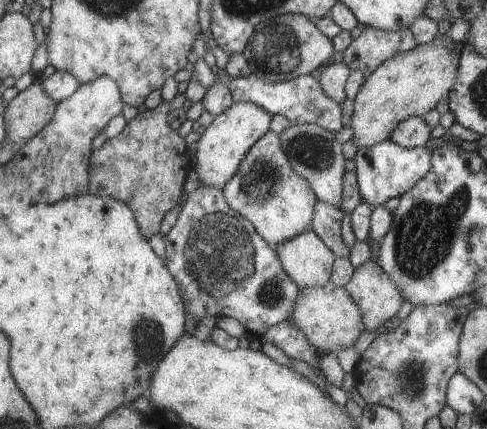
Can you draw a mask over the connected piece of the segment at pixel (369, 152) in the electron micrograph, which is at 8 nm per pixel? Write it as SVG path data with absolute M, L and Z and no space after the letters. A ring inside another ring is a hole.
M389 139L375 143L368 149L359 147L352 160L355 163L361 199L372 207L383 204L390 197L399 197L410 190L431 167L430 153L424 149L424 146L401 148Z

